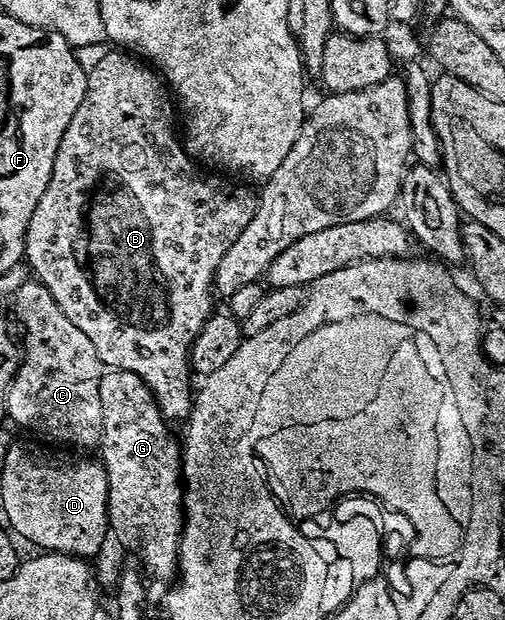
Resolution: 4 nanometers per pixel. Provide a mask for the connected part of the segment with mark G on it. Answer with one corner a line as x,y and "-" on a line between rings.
119,369
105,370
100,383
100,396
103,417
98,459
104,465
108,482
108,525
111,534
117,535
121,545
129,547
140,558
139,566
145,576
153,575
156,579
171,580
178,571
180,534
184,531
181,440
172,436
172,431
168,428
171,427
169,420
162,417
156,399
142,377

